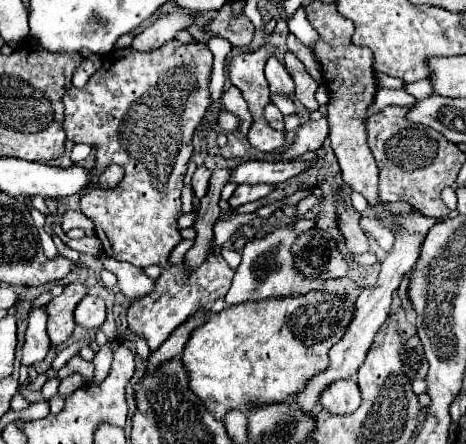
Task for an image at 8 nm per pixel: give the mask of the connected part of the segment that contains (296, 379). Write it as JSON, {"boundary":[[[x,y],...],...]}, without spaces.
{"boundary":[[[311,291],[303,297],[281,297],[259,303],[241,303],[221,313],[211,313],[209,319],[197,327],[183,351],[183,365],[189,373],[191,391],[203,401],[205,409],[213,413],[215,419],[223,421],[231,409],[243,413],[261,407],[287,401],[289,395],[295,395],[305,387],[305,381],[315,373],[323,371],[329,363],[327,351],[335,345],[349,325],[353,315],[353,301],[343,295],[331,295],[325,291]]]}

